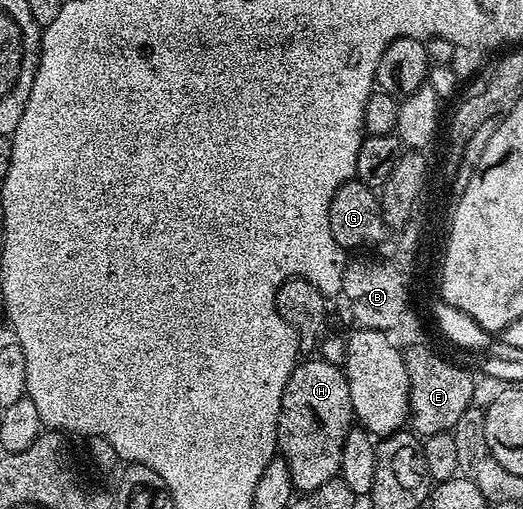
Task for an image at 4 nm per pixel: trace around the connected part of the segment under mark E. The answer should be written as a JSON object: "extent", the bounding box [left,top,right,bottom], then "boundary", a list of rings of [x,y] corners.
{"extent":[403,343,475,438],"boundary":[[[428,343],[411,345],[403,352],[409,379],[409,420],[412,431],[421,438],[440,432],[452,432],[463,412],[475,404],[472,374],[436,356],[429,347]]]}

